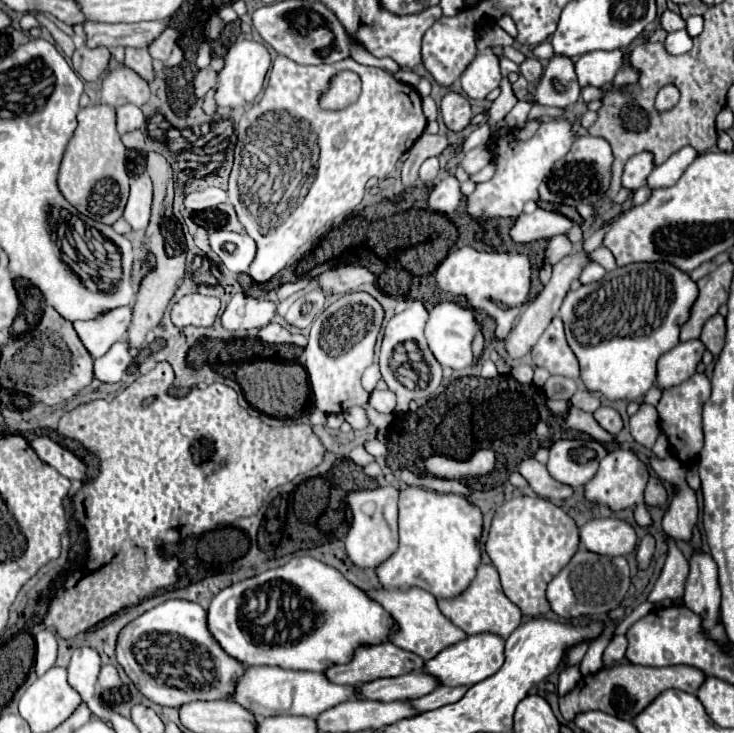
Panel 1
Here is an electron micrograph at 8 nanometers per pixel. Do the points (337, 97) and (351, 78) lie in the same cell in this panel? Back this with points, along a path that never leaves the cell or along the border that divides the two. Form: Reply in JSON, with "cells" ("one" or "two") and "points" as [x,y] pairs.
{"cells":"one","points":[[341,87]]}

